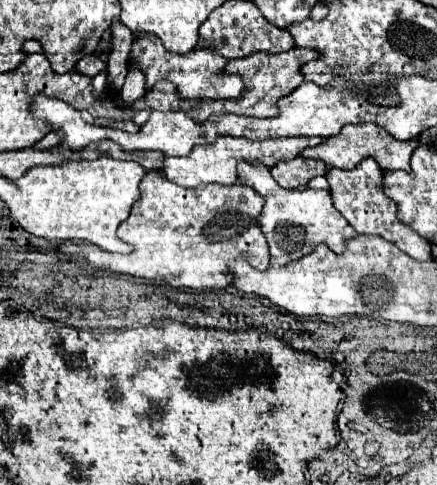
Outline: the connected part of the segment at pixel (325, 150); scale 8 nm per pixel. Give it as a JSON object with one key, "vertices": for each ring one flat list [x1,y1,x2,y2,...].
{"vertices":[[352,124,352,126,344,126,340,130,340,134,324,138,322,144,318,144,314,148,304,148,300,156,322,160,324,164,336,166,336,168,352,168,360,160,372,156,384,170,410,170,410,156,414,152,414,148,416,148,416,140,400,142,376,124]]}

